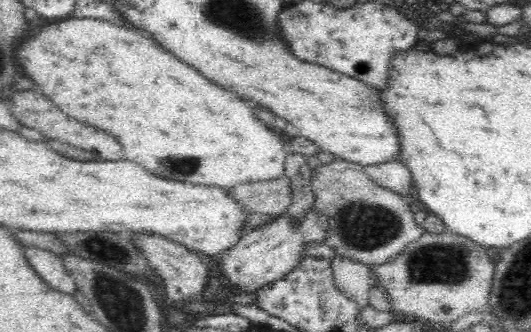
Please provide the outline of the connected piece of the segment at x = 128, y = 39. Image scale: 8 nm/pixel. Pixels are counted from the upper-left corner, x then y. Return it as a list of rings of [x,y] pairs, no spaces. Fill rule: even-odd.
[[[71,17],[65,21],[47,23],[43,27],[39,27],[37,35],[31,35],[17,47],[17,61],[23,67],[23,73],[29,75],[41,87],[43,95],[47,95],[65,115],[113,135],[123,145],[125,159],[143,165],[153,175],[159,175],[163,179],[167,177],[167,179],[175,179],[175,181],[187,181],[187,183],[195,183],[195,185],[215,185],[215,187],[229,190],[240,183],[277,179],[285,173],[287,141],[284,134],[272,128],[270,124],[257,121],[253,117],[251,109],[235,93],[215,87],[215,84],[207,81],[197,69],[187,67],[187,63],[183,63],[183,60],[177,59],[170,51],[163,49],[146,31],[125,25],[120,26],[111,21]]]

